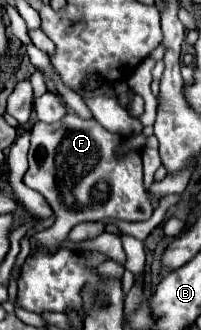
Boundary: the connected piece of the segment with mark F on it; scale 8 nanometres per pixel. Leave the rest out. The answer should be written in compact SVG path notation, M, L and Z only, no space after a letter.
M70 112L62 122L56 124L44 124L36 122L32 128L32 146L28 152L30 168L24 176L24 184L36 192L40 192L46 202L50 204L54 212L54 226L43 230L30 238L31 252L34 252L38 244L48 248L49 252L56 252L58 248L66 248L66 236L68 232L80 224L90 220L128 220L128 222L140 222L148 220L154 212L148 196L144 194L144 180L142 180L142 156L130 154L130 158L114 158L114 146L122 142L118 134L108 132L98 122L86 122L78 118L74 112Z

